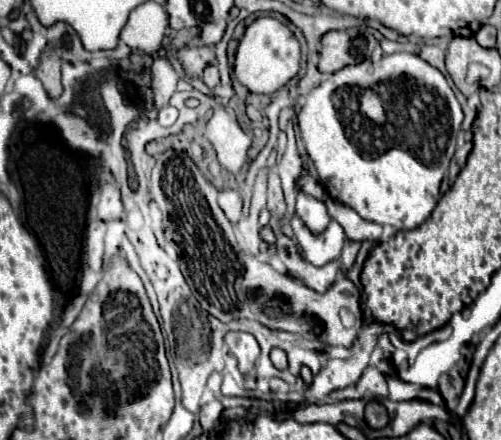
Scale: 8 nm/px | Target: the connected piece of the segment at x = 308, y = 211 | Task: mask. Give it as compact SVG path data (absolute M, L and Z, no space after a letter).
M303 192L297 194L297 210L295 210L295 214L297 214L299 218L303 218L305 226L307 226L313 234L323 232L323 230L327 228L329 220L331 220L331 216L327 214L325 204L323 204L321 200L313 198L313 196L303 194Z

